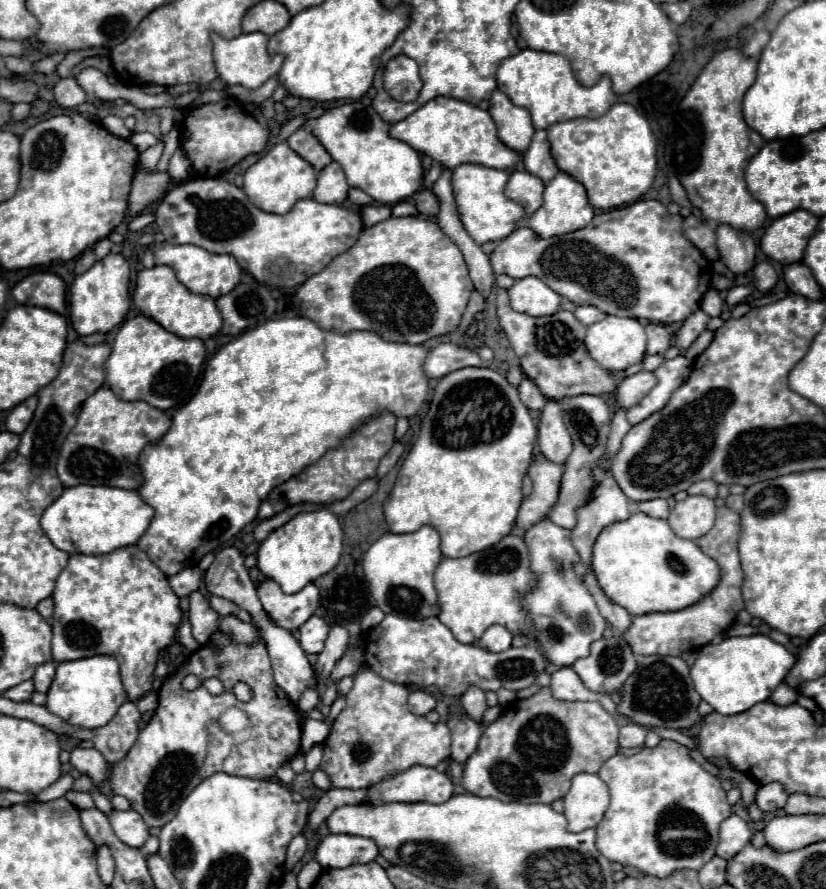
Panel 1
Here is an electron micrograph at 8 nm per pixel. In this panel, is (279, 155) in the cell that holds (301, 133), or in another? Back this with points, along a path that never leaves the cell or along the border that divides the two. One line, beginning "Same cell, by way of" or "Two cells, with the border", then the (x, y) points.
Two cells, with the border (286, 143), (294, 152), (296, 152), (296, 154), (299, 154), (306, 162), (309, 162), (312, 165), (312, 168), (314, 168), (314, 170), (317, 173)

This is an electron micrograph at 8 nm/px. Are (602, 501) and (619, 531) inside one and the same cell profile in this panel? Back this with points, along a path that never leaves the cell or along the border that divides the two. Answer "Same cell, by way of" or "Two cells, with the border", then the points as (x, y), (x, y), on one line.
Two cells, with the border (590, 566), (592, 548), (600, 532), (614, 522), (627, 520), (634, 513), (634, 510)

